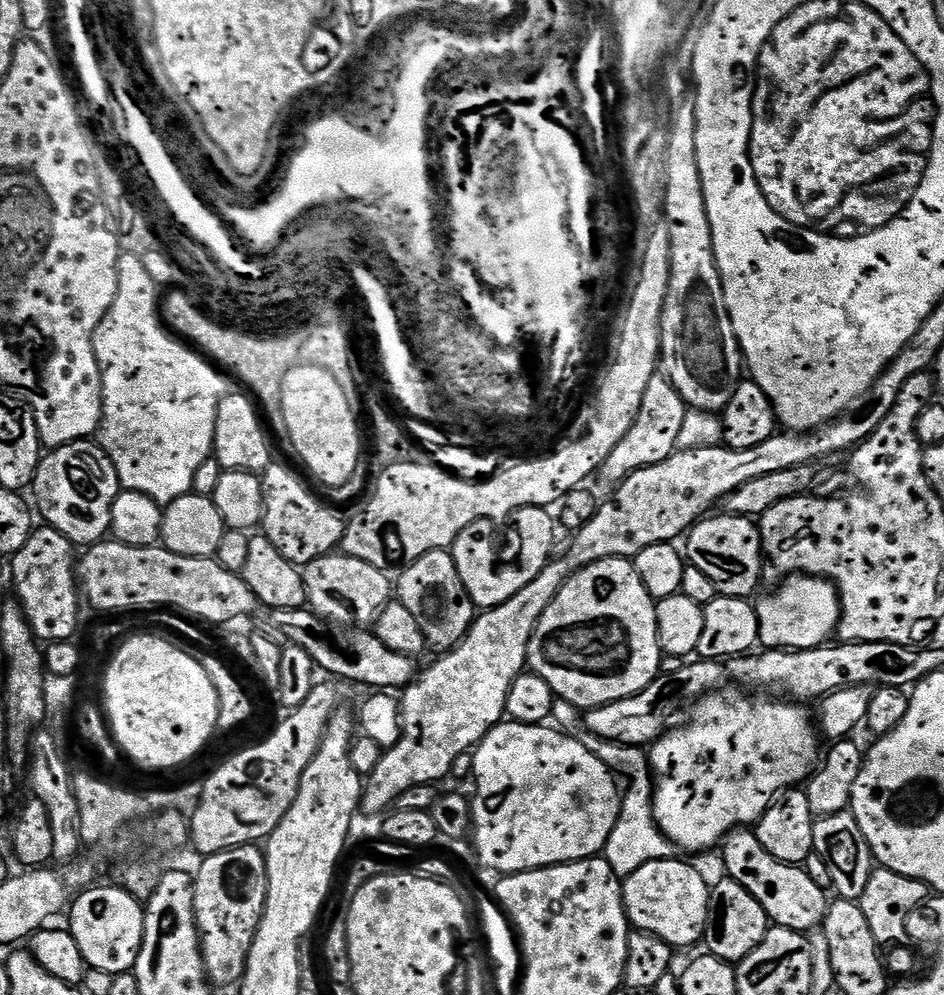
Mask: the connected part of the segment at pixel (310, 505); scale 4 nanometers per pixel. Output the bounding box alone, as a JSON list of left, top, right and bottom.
[262,462,345,566]

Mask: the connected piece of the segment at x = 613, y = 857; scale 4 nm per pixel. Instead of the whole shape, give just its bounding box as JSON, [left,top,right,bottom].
[602,748,674,878]

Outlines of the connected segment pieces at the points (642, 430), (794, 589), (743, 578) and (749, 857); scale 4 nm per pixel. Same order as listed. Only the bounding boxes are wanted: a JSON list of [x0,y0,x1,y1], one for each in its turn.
[[598,374,689,486],[756,574,840,652],[687,514,766,597],[722,828,830,934]]

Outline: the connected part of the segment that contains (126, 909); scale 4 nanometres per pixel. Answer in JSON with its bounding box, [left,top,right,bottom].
[66,886,145,977]

